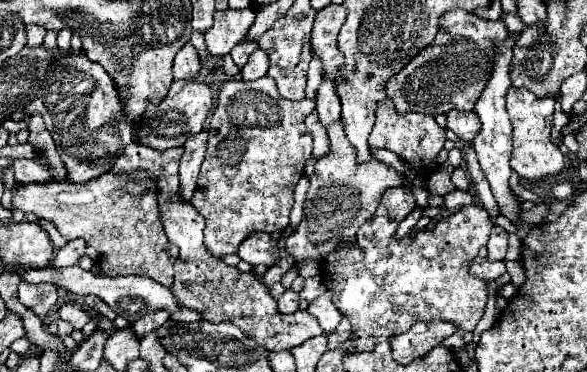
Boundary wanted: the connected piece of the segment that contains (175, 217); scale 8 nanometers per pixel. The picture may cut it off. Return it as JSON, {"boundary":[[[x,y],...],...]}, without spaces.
{"boundary":[[[131,142],[125,148],[125,154],[117,158],[111,168],[111,174],[125,174],[133,178],[133,172],[149,172],[157,182],[159,196],[159,216],[165,228],[165,236],[171,244],[179,246],[179,258],[175,262],[175,282],[173,292],[177,300],[203,314],[205,320],[221,322],[229,320],[239,326],[245,336],[253,338],[265,350],[289,350],[293,346],[303,344],[305,340],[323,334],[317,318],[307,310],[295,314],[281,314],[277,310],[277,300],[271,296],[269,288],[251,272],[239,272],[235,266],[227,266],[223,260],[217,260],[209,254],[203,244],[203,228],[205,218],[193,208],[191,202],[185,202],[179,194],[179,160],[183,148],[169,148],[165,152],[153,150],[139,142]]]}

